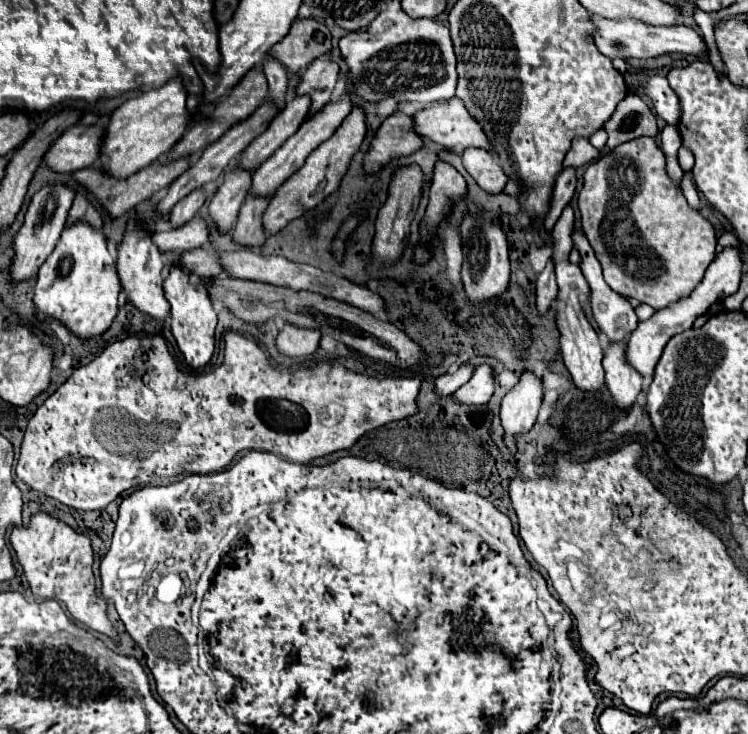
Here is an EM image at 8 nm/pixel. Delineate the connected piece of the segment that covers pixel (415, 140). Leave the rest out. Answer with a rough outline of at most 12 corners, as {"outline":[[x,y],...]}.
{"outline":[[396,112],[382,122],[364,154],[364,172],[418,150],[412,118]]}

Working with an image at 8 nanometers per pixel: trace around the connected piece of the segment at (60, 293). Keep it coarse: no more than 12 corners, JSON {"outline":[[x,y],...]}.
{"outline":[[66,224],[38,270],[36,318],[80,338],[118,312],[120,278],[102,230]]}

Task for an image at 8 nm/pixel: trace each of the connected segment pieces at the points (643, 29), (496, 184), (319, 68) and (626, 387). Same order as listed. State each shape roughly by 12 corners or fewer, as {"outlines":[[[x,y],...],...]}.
{"outlines":[[[592,16],[606,58],[706,50],[688,26]],[[482,148],[462,156],[468,174],[490,194],[508,182]],[[318,58],[302,72],[296,94],[310,96],[312,118],[330,102],[338,64]],[[624,342],[604,356],[606,384],[620,408],[642,390],[640,372],[628,366]]]}

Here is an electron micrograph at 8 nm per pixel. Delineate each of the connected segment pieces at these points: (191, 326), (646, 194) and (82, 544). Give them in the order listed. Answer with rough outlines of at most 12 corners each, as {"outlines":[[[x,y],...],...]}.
{"outlines":[[[172,266],[164,294],[184,360],[206,366],[218,318],[204,282]],[[654,138],[584,172],[582,230],[618,294],[660,310],[716,230]],[[40,510],[10,544],[38,598],[120,636],[96,594],[88,536]]]}

